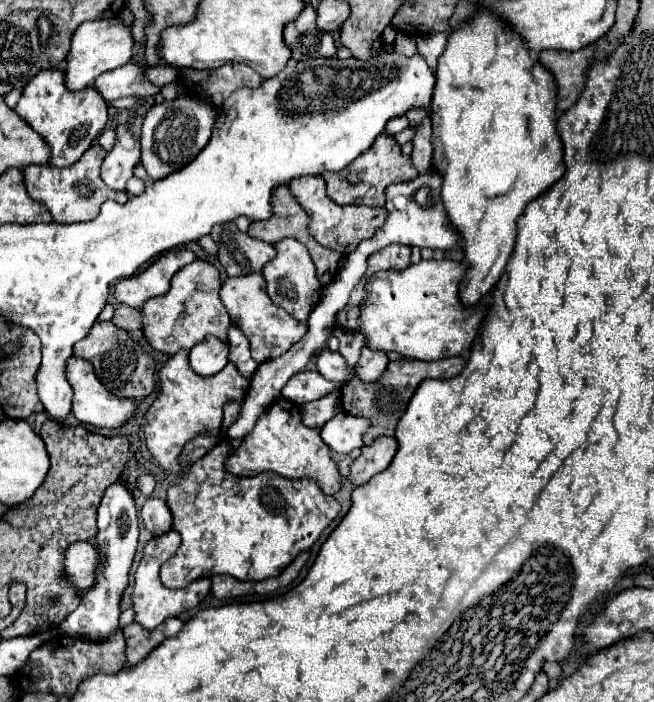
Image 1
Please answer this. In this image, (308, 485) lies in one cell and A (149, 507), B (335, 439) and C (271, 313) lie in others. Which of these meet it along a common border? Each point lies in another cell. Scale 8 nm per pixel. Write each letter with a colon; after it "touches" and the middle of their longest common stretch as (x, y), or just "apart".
A: touches (170, 513)
B: apart
C: apart

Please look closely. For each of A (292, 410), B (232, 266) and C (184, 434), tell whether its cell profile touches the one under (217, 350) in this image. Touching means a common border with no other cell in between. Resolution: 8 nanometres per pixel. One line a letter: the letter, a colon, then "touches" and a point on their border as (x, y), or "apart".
A: apart
B: apart
C: touches (202, 374)

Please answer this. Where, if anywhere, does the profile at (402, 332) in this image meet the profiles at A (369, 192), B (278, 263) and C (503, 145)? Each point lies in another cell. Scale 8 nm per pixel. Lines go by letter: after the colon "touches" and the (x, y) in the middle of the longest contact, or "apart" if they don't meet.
A: apart
B: apart
C: touches (458, 290)

